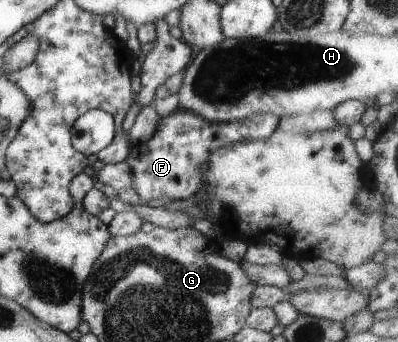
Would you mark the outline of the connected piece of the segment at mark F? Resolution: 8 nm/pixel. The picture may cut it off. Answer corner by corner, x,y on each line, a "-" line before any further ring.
176,109
174,113
159,120
149,141
132,144
125,161
132,172
133,189
139,194
142,203
153,199
193,199
202,184
200,165
212,151
241,140
269,137
279,122
276,115
254,113
237,121
211,123
195,112

